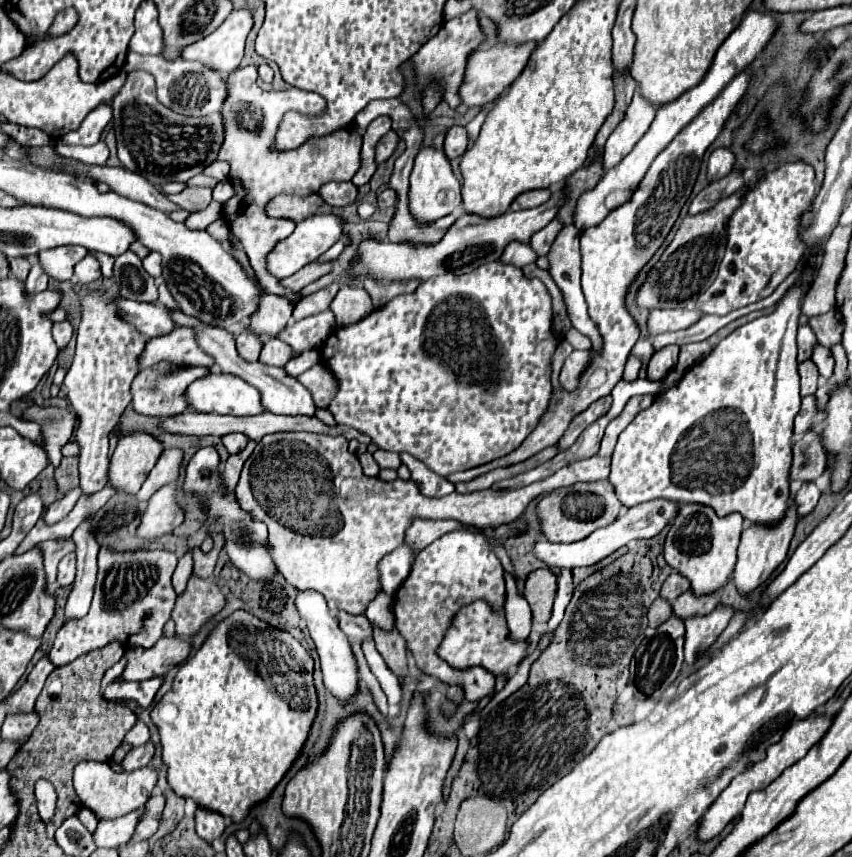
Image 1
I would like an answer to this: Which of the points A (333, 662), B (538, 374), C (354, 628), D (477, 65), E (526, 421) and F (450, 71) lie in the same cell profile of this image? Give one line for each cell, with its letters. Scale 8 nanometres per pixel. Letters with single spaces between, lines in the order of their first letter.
A
B E
C
D
F

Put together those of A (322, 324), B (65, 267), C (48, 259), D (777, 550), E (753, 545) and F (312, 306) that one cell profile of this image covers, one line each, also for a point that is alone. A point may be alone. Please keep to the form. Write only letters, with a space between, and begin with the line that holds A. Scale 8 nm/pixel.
A
B C
D E
F

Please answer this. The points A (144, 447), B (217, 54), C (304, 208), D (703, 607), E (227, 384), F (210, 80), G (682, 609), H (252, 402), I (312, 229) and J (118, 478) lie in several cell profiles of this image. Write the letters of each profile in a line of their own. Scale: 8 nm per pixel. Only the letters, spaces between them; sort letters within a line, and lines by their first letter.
A J
B
C
D G
E H
F
I

